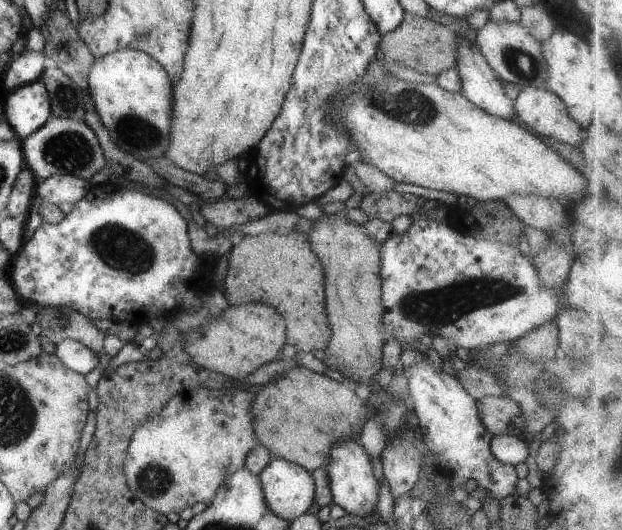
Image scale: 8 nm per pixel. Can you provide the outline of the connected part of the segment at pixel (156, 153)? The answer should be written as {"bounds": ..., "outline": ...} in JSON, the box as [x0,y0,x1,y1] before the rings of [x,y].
{"bounds":[86,49,170,162],"outline":[[[122,49],[94,58],[86,95],[90,93],[96,113],[116,147],[145,162],[164,157],[164,149],[170,145],[170,89],[168,73],[157,61],[141,51]]]}

